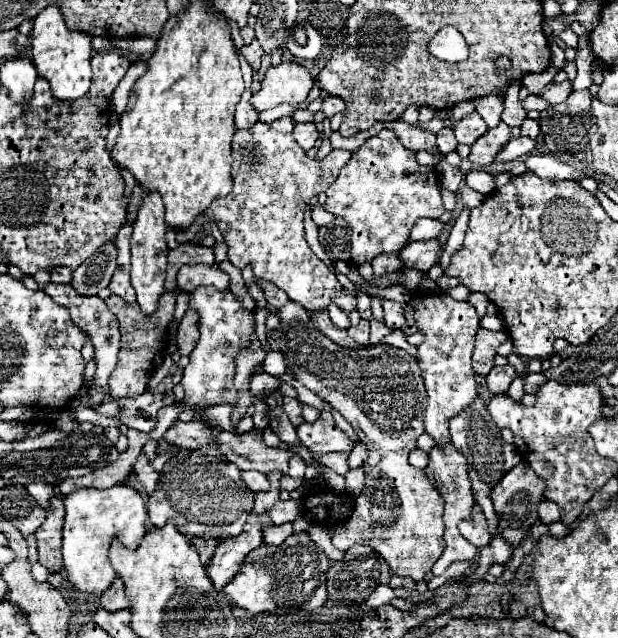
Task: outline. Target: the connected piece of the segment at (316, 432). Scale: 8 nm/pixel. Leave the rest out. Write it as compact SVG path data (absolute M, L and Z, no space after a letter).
M324 402L324 412L321 412L320 418L314 424L302 422L300 428L296 426L298 442L300 446L310 450L310 456L318 462L322 454L328 452L350 452L352 444L348 436L336 426L331 414L330 404Z

